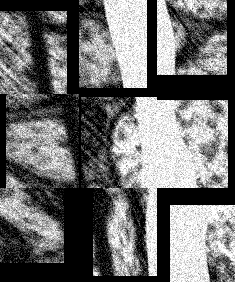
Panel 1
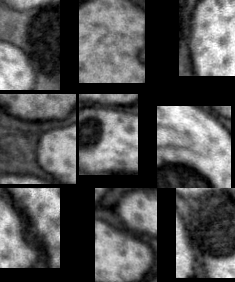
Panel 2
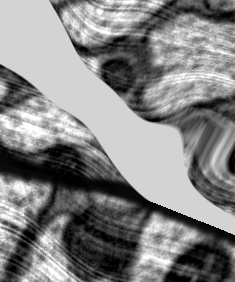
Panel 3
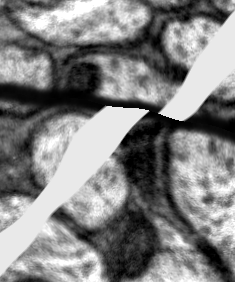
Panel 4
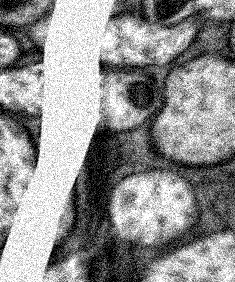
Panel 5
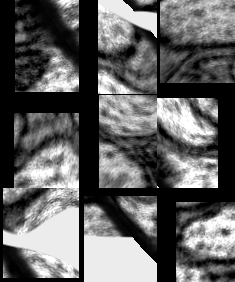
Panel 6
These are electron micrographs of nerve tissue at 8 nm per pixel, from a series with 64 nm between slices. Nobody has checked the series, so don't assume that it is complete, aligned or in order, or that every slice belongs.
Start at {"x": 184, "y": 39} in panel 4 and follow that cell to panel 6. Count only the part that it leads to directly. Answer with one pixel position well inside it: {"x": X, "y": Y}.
{"x": 224, "y": 234}

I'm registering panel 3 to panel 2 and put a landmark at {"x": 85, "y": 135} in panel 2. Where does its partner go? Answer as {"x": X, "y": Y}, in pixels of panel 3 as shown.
{"x": 122, "y": 77}

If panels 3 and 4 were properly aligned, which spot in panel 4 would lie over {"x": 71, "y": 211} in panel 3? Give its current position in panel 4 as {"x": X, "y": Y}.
{"x": 145, "y": 208}

